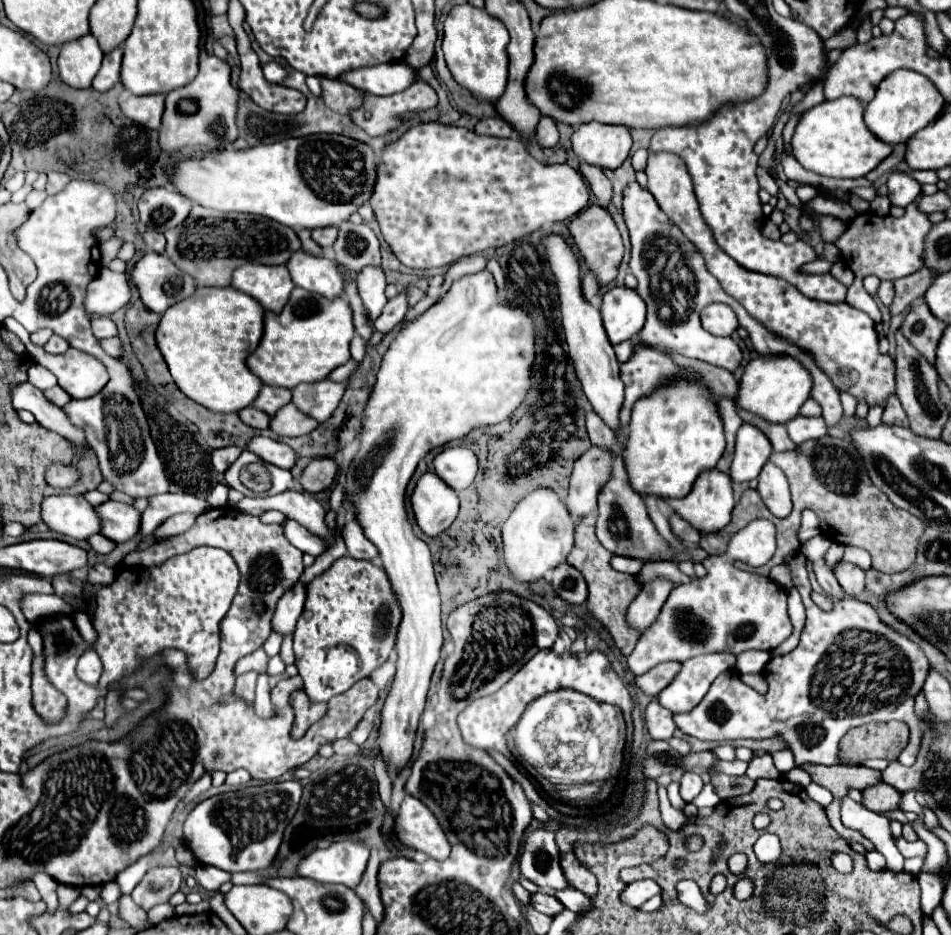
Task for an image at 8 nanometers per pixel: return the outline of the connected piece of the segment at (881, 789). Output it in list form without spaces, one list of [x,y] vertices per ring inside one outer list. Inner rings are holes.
[[[880,781],[876,785],[870,785],[862,789],[862,803],[868,810],[877,813],[886,813],[888,811],[898,811],[902,793],[896,791],[896,787]]]

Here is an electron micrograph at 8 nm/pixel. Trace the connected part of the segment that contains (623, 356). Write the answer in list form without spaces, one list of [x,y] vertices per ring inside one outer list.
[[[636,337],[636,339],[632,339],[632,341],[624,341],[624,343],[620,343],[620,345],[614,345],[614,351],[616,351],[618,361],[620,361],[620,363],[626,363],[626,361],[630,359],[632,351],[634,351],[634,345],[638,345],[638,343],[640,343],[640,339]]]

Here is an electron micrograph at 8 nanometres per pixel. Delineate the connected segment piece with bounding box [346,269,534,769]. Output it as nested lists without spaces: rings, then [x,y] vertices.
[[[482,269],[474,275],[466,275],[452,285],[452,289],[420,319],[406,323],[390,349],[384,355],[378,371],[378,381],[370,393],[370,401],[364,409],[360,449],[354,455],[346,473],[346,495],[356,505],[356,521],[364,529],[364,535],[378,547],[382,567],[392,583],[392,591],[402,609],[402,621],[398,627],[398,661],[396,677],[388,699],[382,709],[380,727],[380,751],[388,757],[392,769],[402,769],[412,757],[416,727],[424,709],[430,677],[436,661],[440,659],[442,647],[442,625],[440,625],[440,597],[432,567],[428,545],[418,539],[408,523],[404,493],[406,485],[416,471],[422,455],[442,447],[444,443],[466,435],[468,427],[484,427],[504,421],[526,397],[530,389],[530,369],[534,361],[534,325],[528,311],[522,307],[508,307],[506,299],[500,297],[490,271]]]

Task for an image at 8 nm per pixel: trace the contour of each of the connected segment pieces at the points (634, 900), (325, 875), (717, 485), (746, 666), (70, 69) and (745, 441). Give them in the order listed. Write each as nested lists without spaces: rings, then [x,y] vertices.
[[[642,879],[642,881],[634,881],[634,883],[626,885],[626,889],[622,891],[620,899],[624,899],[626,905],[638,909],[638,907],[642,907],[648,899],[652,899],[658,893],[660,893],[660,887],[654,881]]]
[[[338,841],[328,849],[316,849],[308,853],[296,873],[300,877],[310,877],[320,883],[338,883],[346,887],[356,887],[366,869],[370,849],[358,841]]]
[[[702,471],[690,495],[668,501],[678,515],[692,523],[702,533],[712,533],[728,525],[734,509],[732,481],[726,473]]]
[[[746,651],[736,657],[736,671],[738,673],[762,673],[766,663],[770,661],[770,653],[766,651]]]
[[[84,35],[72,43],[64,43],[58,57],[60,79],[74,89],[90,89],[100,69],[104,53],[92,35]]]
[[[744,423],[736,435],[736,455],[730,467],[730,477],[736,483],[752,481],[758,477],[762,465],[768,461],[772,445],[754,425]]]

